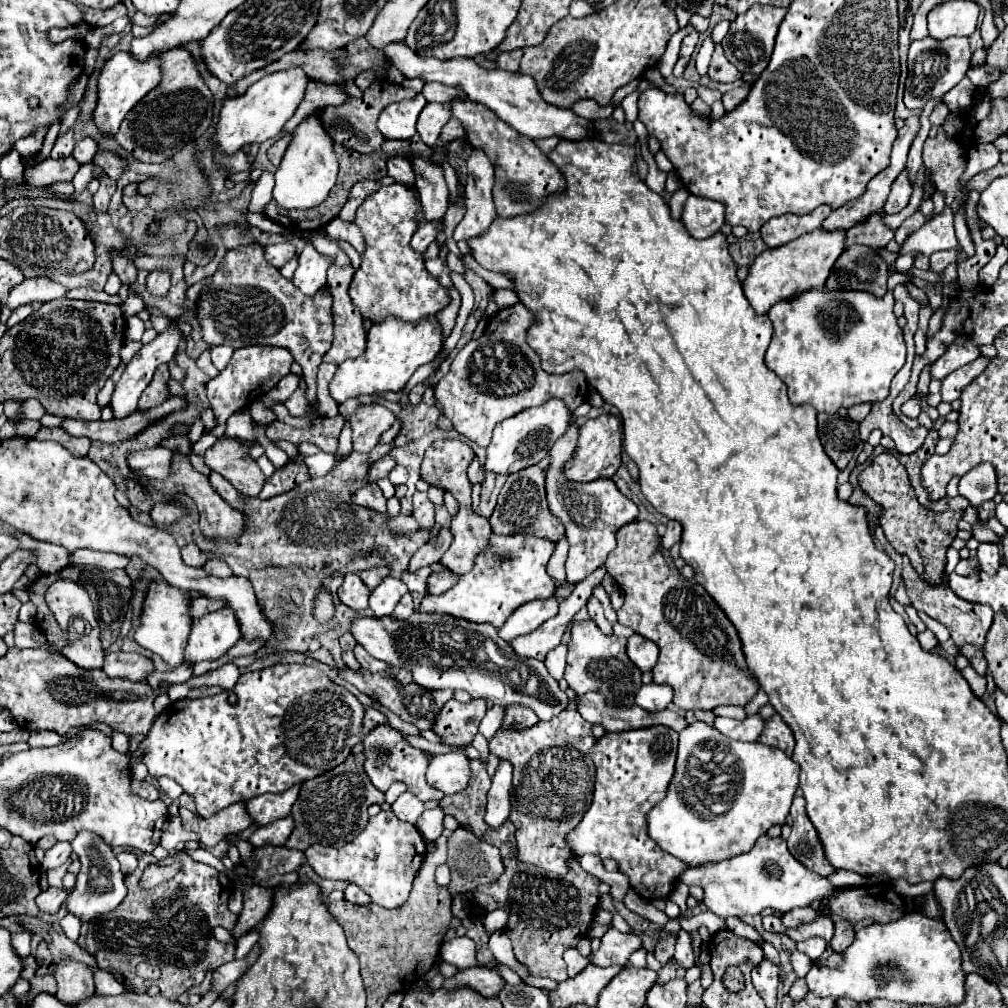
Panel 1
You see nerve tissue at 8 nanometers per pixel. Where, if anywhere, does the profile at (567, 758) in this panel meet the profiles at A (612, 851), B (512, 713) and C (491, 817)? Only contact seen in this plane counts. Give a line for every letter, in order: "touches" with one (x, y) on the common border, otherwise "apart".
A: touches (590, 802)
B: touches (520, 729)
C: touches (511, 784)

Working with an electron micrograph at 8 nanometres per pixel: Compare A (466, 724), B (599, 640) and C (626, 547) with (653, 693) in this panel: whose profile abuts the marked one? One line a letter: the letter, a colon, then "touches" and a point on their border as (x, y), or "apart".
A: apart
B: touches (637, 693)
C: touches (666, 685)

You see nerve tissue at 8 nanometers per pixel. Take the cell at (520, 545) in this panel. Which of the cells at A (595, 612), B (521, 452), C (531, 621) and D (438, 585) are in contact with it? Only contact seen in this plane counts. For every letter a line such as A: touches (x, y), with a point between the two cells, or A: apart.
A: apart
B: apart
C: touches (521, 605)
D: touches (446, 590)

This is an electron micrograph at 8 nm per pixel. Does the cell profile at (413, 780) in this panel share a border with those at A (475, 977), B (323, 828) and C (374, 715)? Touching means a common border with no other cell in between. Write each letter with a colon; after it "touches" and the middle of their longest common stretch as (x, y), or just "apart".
A: apart
B: touches (368, 776)
C: touches (376, 726)

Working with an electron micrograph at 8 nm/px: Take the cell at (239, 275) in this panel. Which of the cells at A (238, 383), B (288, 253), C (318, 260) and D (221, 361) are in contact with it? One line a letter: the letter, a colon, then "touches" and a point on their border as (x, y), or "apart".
A: touches (249, 345)
B: touches (267, 259)
C: touches (305, 293)
D: touches (223, 344)

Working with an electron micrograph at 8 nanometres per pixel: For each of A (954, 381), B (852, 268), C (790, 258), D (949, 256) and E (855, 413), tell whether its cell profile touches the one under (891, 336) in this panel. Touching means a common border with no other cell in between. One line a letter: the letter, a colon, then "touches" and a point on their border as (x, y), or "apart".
A: apart
B: touches (862, 290)
C: touches (795, 296)
D: touches (943, 270)
E: touches (860, 403)

